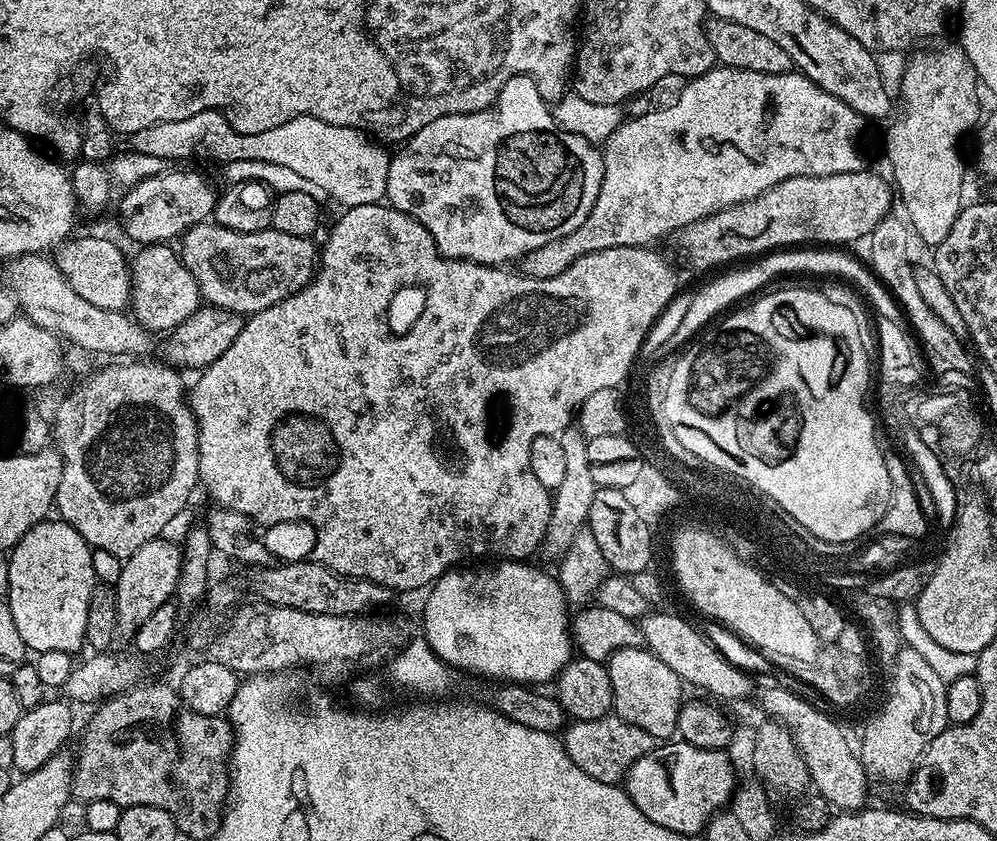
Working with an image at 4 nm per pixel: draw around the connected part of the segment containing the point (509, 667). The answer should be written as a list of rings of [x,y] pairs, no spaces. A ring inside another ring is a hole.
[[[504,558],[499,562],[489,563],[492,564],[489,568],[476,569],[460,566],[439,576],[436,583],[431,585],[430,591],[427,593],[429,596],[428,601],[424,604],[424,632],[422,632],[422,638],[432,647],[432,652],[439,660],[444,661],[445,664],[454,670],[461,668],[462,671],[473,672],[476,676],[489,676],[490,679],[496,680],[495,682],[523,684],[525,686],[544,686],[540,684],[546,683],[547,680],[549,682],[556,680],[558,674],[574,656],[570,611],[568,612],[570,603],[567,597],[564,596],[563,588],[555,575],[550,574],[550,576],[547,576],[542,569],[535,568],[534,565],[528,563],[532,562],[521,562],[516,558]]]

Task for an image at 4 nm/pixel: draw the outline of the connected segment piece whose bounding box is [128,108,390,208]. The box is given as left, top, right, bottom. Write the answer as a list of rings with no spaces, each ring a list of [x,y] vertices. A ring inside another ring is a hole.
[[[208,108],[204,112],[190,114],[190,118],[178,118],[178,122],[158,122],[131,133],[128,140],[133,151],[163,160],[184,158],[191,152],[197,152],[208,160],[223,162],[246,159],[274,162],[322,186],[328,197],[333,201],[336,199],[344,208],[379,204],[385,199],[389,153],[384,153],[369,133],[322,122],[322,118],[299,116],[290,118],[290,122],[282,122],[282,126],[274,126],[274,130],[262,130],[262,134],[242,134],[228,124],[223,111]]]

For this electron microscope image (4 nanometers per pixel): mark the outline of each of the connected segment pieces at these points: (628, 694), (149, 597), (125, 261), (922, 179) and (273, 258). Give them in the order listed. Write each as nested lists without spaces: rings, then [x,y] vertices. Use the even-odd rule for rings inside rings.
[[[645,647],[618,650],[608,657],[606,665],[613,687],[615,715],[630,722],[630,726],[639,726],[646,730],[646,734],[650,734],[653,741],[671,741],[677,735],[680,705],[686,696],[685,685],[678,678],[678,674],[674,674],[674,670],[670,670],[670,666],[662,662],[662,658],[658,658]]]
[[[157,538],[134,550],[134,554],[130,554],[130,558],[119,565],[120,573],[114,579],[114,587],[118,598],[116,635],[121,641],[131,641],[138,626],[142,626],[142,622],[146,622],[146,618],[150,618],[158,606],[169,603],[176,596],[181,559],[182,548],[179,543],[171,544],[168,538]]]
[[[73,235],[55,249],[54,259],[58,270],[74,286],[81,298],[86,298],[94,306],[102,306],[102,310],[115,312],[127,309],[132,298],[132,270],[129,257],[112,240],[104,236]]]
[[[958,46],[952,48],[940,48],[937,52],[920,52],[917,56],[912,56],[908,60],[908,65],[904,68],[904,73],[900,76],[900,100],[898,96],[898,112],[901,112],[900,121],[897,124],[889,123],[887,125],[888,133],[884,136],[884,152],[888,155],[888,164],[892,167],[891,183],[894,185],[895,195],[904,203],[903,215],[906,217],[907,223],[910,225],[911,231],[920,235],[920,240],[929,246],[935,246],[942,242],[942,238],[946,238],[946,234],[950,234],[950,226],[954,226],[954,222],[958,218],[962,201],[960,201],[960,187],[964,184],[964,160],[960,157],[960,152],[956,147],[960,144],[960,139],[967,134],[968,131],[977,127],[978,121],[981,119],[980,112],[980,96],[976,93],[978,89],[978,81],[974,66],[970,66],[970,58],[966,58],[964,51]]]
[[[207,220],[187,229],[180,238],[180,253],[183,264],[198,282],[201,299],[209,307],[230,309],[240,315],[249,316],[284,301],[309,283],[318,266],[318,248],[312,242],[309,237],[285,234],[273,228],[242,232]]]

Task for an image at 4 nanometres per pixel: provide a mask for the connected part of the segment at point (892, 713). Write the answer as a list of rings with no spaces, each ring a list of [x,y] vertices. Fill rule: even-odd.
[[[907,646],[901,647],[891,668],[892,681],[888,684],[888,697],[880,713],[869,718],[860,744],[858,740],[858,755],[873,777],[904,782],[915,772],[930,742],[934,742],[934,738],[938,738],[938,734],[949,727],[946,682],[938,678],[934,670],[930,670],[918,650]]]

